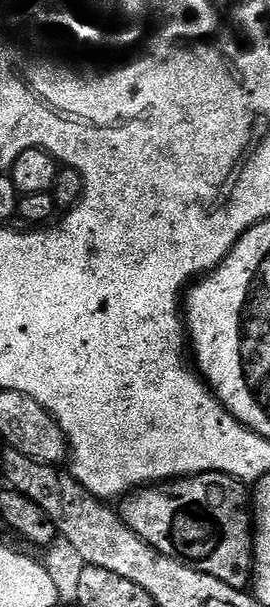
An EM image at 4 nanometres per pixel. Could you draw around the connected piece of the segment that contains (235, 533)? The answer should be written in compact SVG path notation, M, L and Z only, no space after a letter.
M203 473L195 477L182 477L168 483L158 483L152 487L134 491L124 498L119 512L151 547L163 555L175 557L192 569L211 575L227 587L248 590L253 575L253 515L251 512L251 493L246 482L229 477L226 473Z

